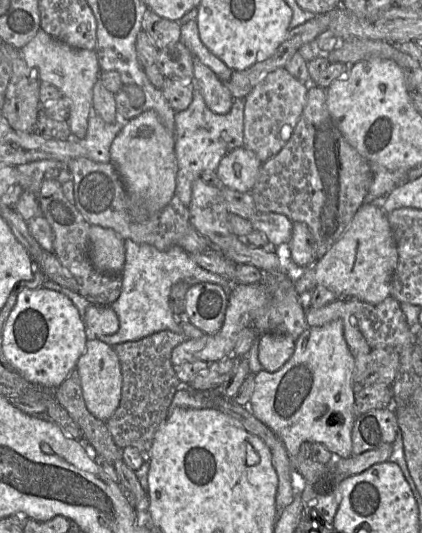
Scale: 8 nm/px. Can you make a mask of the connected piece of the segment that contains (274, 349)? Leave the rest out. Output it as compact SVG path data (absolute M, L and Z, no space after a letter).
M265 333L259 336L258 360L267 372L276 372L291 358L295 340L281 333Z

